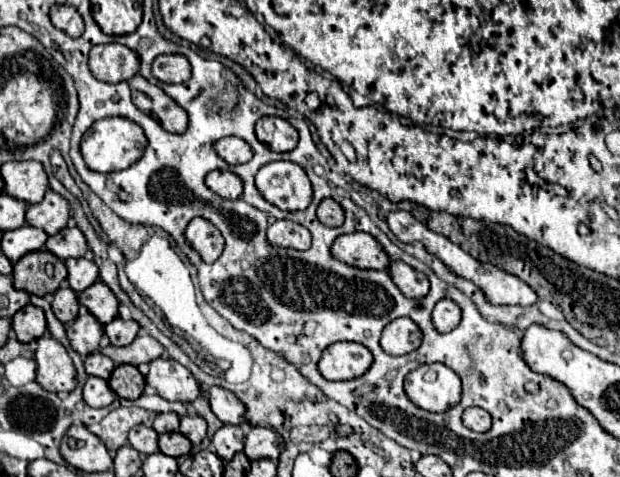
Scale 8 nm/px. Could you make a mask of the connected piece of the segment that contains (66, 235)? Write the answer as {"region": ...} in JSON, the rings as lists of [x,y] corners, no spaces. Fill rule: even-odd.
{"region":[[[77,226],[75,228],[63,228],[59,234],[49,236],[49,240],[45,242],[45,248],[61,260],[81,258],[89,250],[87,240]]]}

